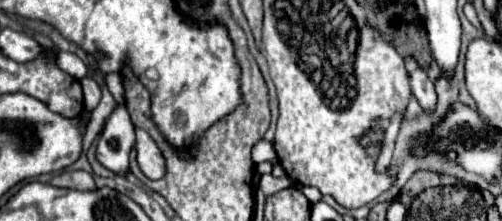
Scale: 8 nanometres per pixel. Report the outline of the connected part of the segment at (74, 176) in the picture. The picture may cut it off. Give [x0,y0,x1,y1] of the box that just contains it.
[50,171,94,191]

